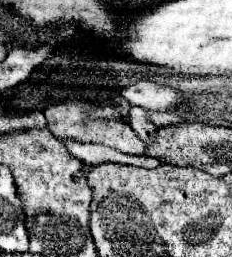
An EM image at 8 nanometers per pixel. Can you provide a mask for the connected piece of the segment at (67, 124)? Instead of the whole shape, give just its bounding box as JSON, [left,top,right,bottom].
[44,101,146,156]

